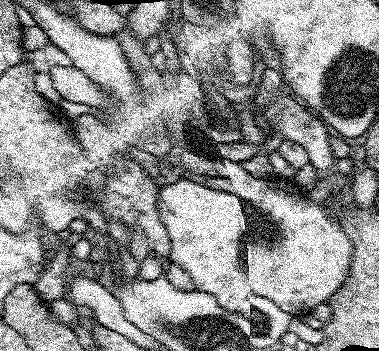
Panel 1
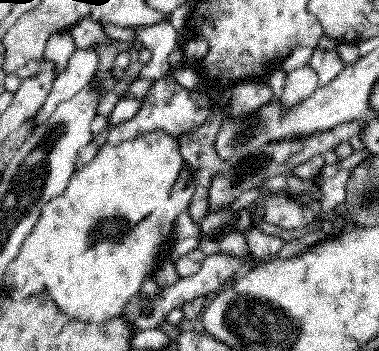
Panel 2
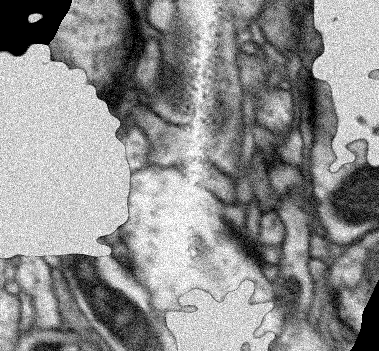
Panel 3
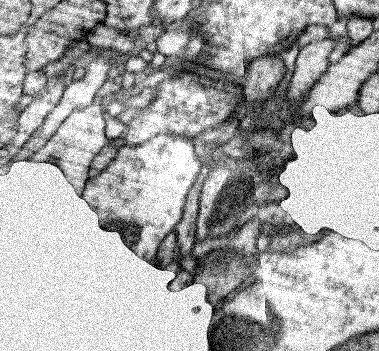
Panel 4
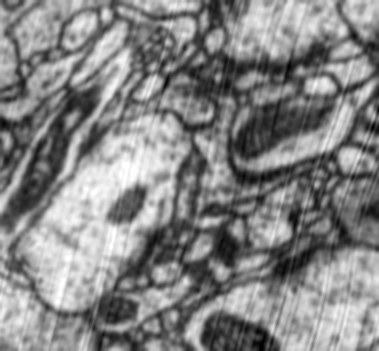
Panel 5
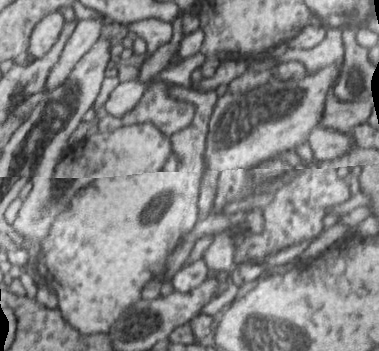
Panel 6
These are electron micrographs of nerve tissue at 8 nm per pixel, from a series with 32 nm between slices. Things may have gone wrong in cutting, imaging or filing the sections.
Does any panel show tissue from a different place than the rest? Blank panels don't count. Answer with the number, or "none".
none

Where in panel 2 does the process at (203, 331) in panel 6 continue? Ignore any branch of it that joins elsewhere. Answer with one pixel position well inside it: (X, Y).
(191, 311)

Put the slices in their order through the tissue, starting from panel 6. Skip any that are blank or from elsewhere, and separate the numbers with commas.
6, 5, 3, 2, 1, 4

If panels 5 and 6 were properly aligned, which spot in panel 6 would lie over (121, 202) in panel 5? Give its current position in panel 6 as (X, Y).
(147, 207)

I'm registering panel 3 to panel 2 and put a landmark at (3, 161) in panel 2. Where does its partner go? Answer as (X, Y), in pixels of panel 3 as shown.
(84, 328)

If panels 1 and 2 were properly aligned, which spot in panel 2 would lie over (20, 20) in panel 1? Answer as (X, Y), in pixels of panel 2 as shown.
(365, 41)

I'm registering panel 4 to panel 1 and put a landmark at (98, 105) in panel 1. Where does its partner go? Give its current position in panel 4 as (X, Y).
(293, 82)

